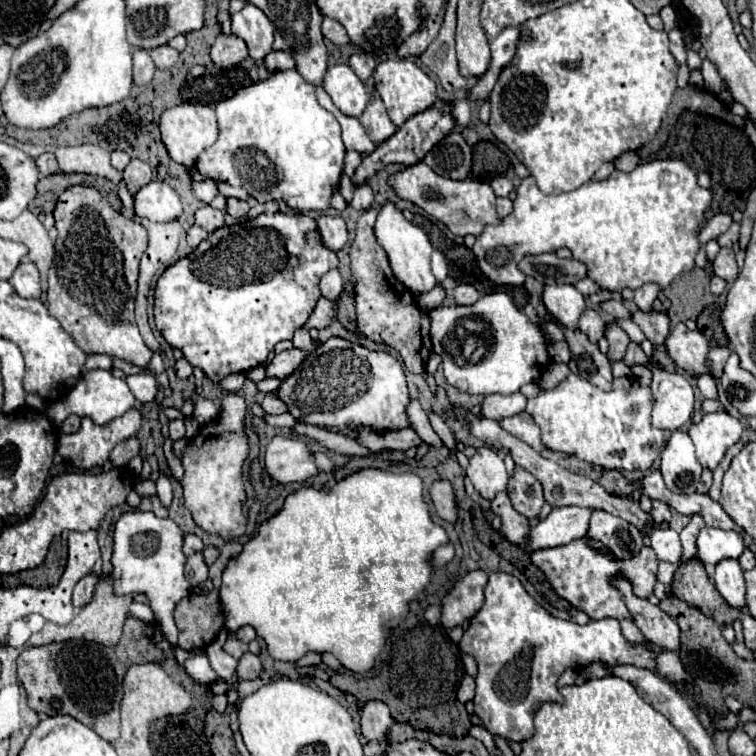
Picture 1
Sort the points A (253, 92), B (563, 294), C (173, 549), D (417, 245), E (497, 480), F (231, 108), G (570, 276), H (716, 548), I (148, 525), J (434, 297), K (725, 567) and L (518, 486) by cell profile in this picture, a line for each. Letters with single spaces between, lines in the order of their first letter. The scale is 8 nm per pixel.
A F
B
C I
D
E
G
H
J
K
L

